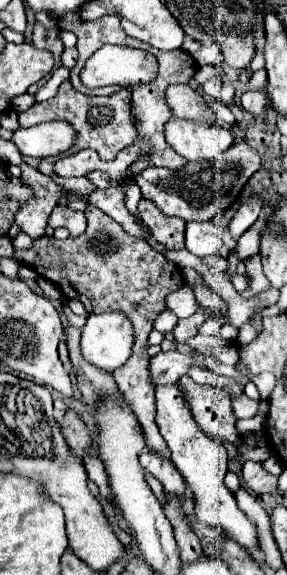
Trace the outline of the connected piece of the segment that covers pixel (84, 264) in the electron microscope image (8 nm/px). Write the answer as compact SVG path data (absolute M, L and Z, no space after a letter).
M96 206L86 208L88 230L78 238L56 240L42 236L34 240L32 250L16 250L16 260L34 268L38 274L54 282L62 288L66 298L80 300L88 312L106 312L116 310L122 312L134 326L134 346L128 362L114 372L114 380L118 384L124 402L130 406L138 424L142 428L142 436L146 440L146 452L158 454L162 458L170 458L170 450L156 426L156 402L154 402L154 386L148 378L148 334L152 332L152 324L158 314L166 310L168 294L180 290L184 286L184 274L178 266L168 262L164 254L156 252L148 242L128 236L118 222L114 222L108 214L98 210Z

